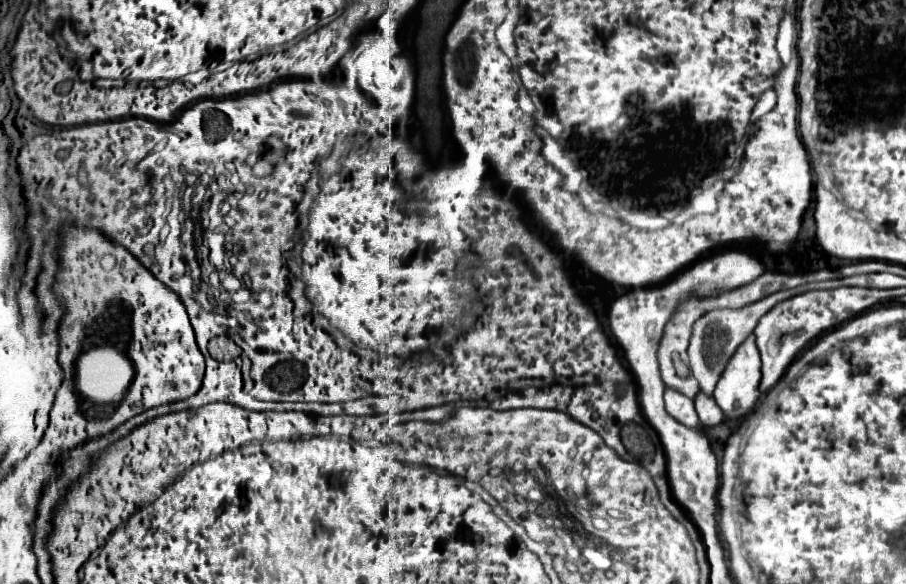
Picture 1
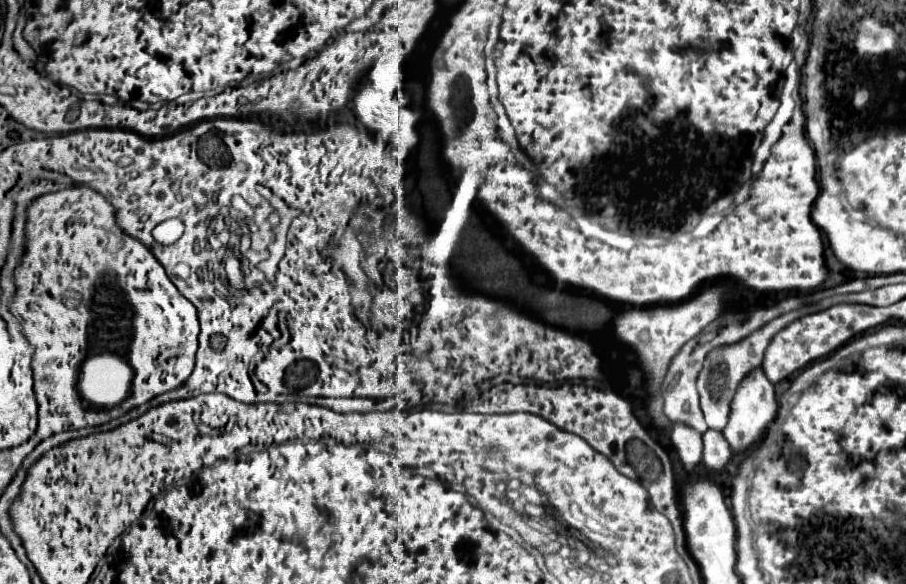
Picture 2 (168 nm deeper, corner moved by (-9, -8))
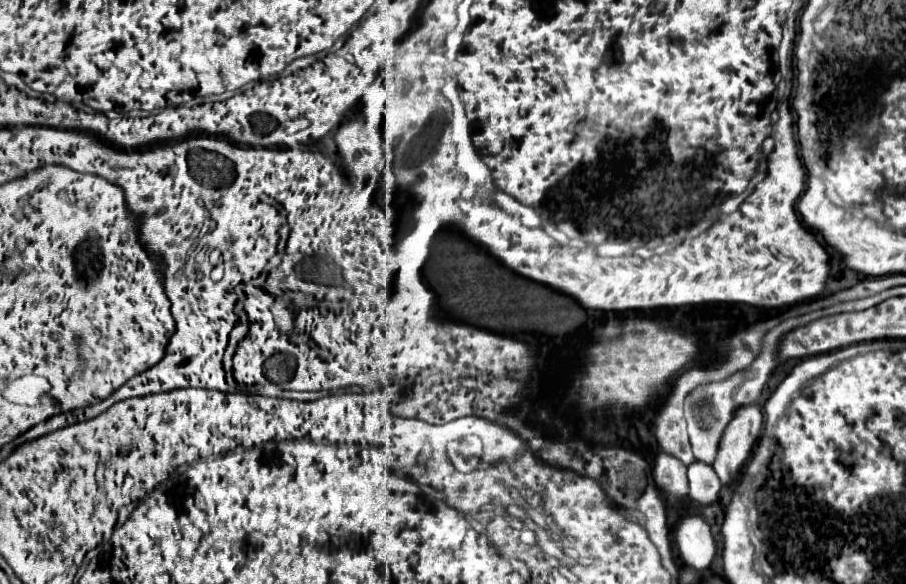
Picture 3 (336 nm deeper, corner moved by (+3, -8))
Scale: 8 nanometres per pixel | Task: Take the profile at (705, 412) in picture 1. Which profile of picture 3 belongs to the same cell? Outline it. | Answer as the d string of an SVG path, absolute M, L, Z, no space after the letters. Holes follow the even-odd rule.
M695 461L689 465L687 471L689 477L689 497L701 505L715 503L719 497L721 481L717 473L713 471L713 465L707 465L703 461Z

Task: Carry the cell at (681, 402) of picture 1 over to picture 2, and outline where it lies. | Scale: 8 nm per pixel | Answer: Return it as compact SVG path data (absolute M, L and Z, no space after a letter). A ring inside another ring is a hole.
M681 423L677 427L671 429L671 443L675 447L675 453L679 457L679 461L683 463L685 469L697 467L701 463L701 453L703 453L703 439L697 431L689 429L689 427L681 427Z

